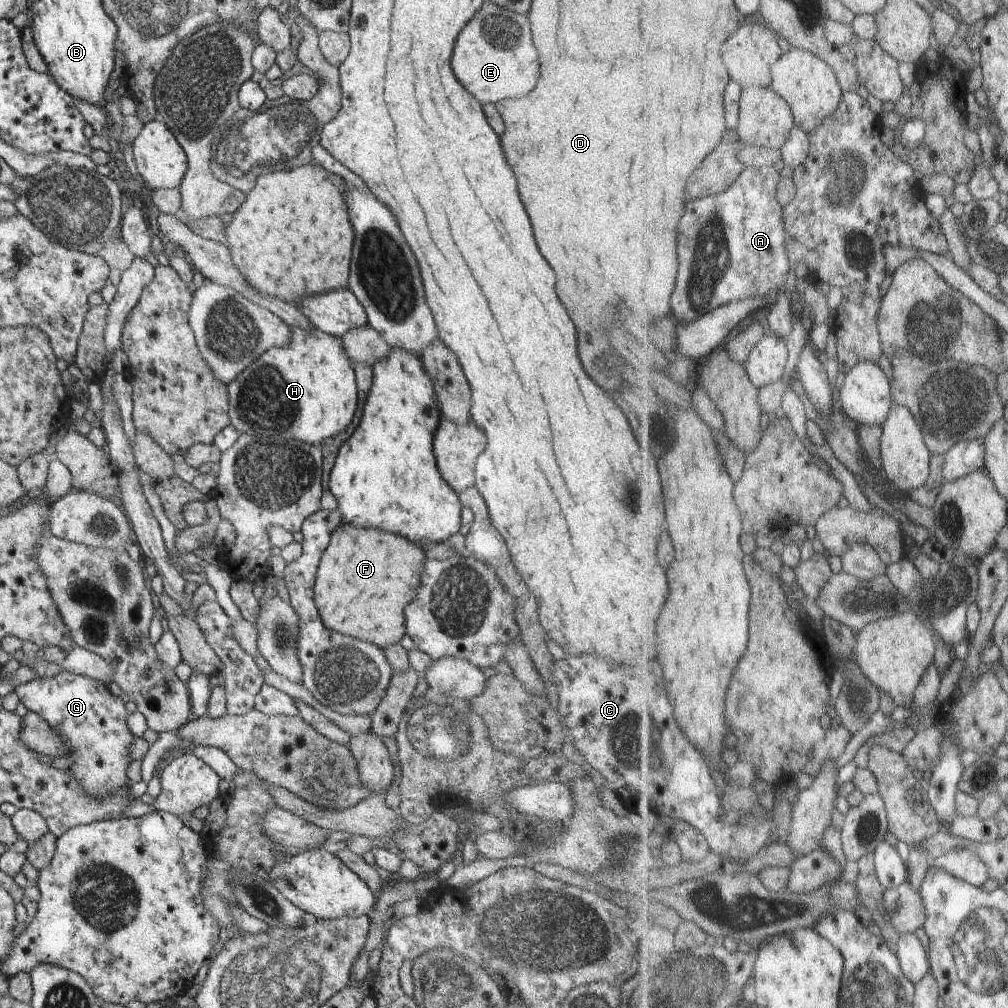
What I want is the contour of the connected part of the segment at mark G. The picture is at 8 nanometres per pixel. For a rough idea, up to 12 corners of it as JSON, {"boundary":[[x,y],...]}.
{"boundary":[[60,671],[15,693],[70,750],[81,788],[130,786],[131,713],[96,679]]}

